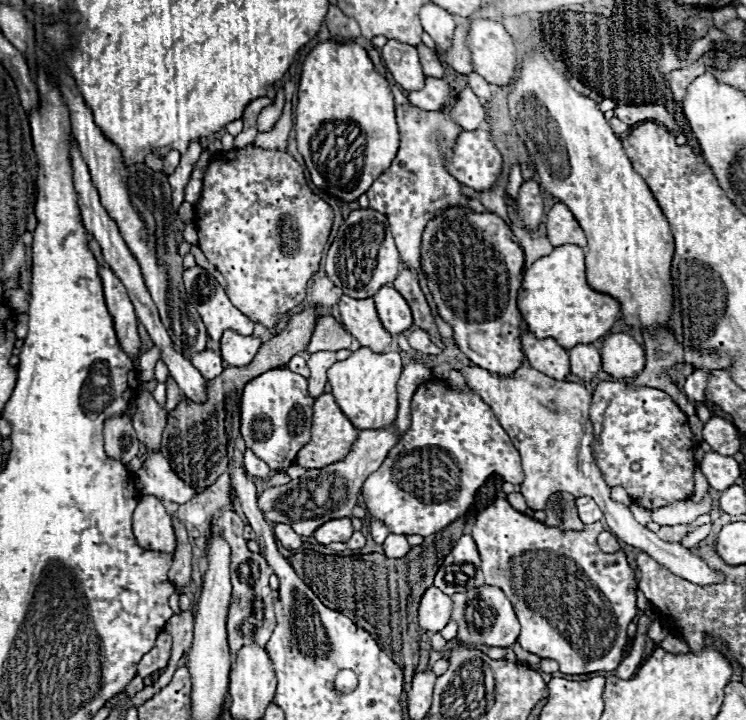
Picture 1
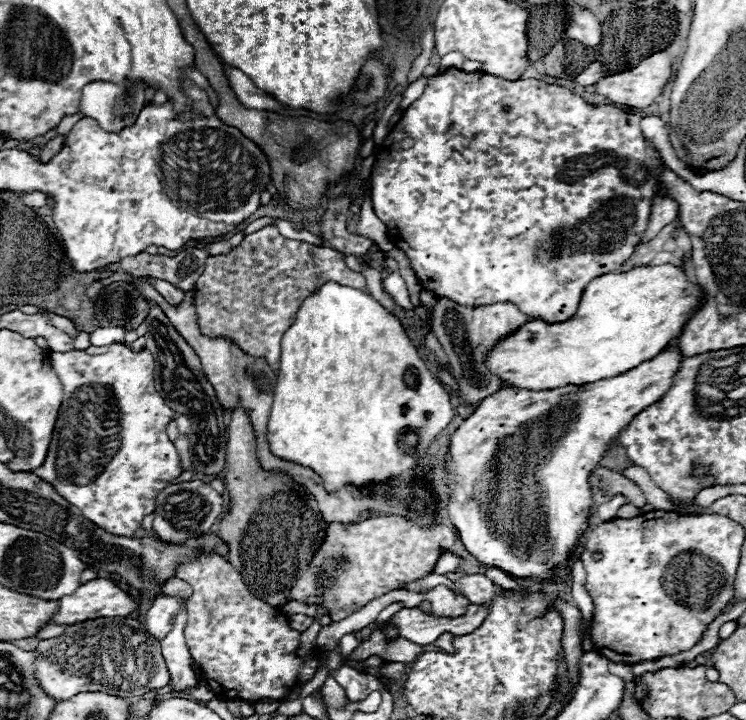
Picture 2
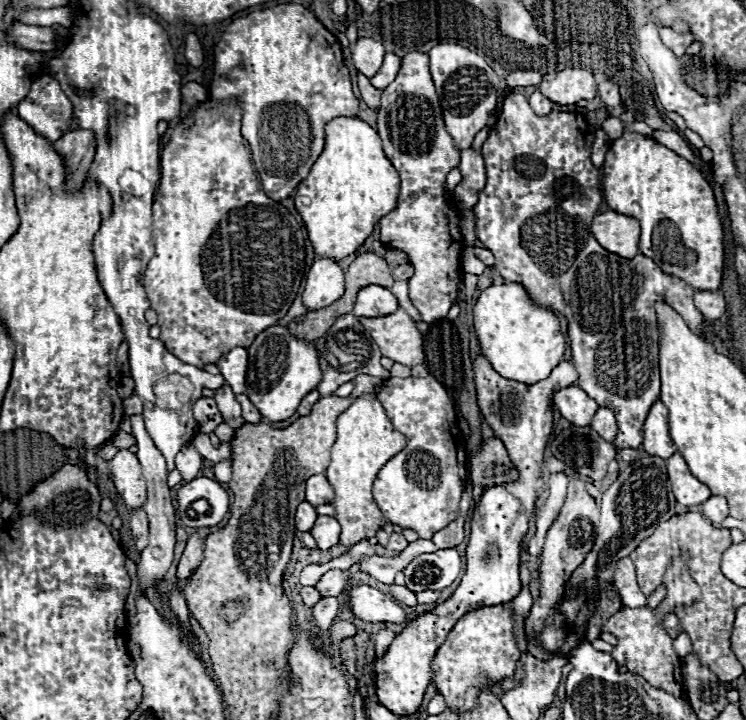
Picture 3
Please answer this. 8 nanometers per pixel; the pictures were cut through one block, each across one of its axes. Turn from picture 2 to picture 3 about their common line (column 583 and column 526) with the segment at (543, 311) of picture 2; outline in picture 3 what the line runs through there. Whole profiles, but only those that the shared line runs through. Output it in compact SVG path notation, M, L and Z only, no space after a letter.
M516 92L516 94L510 94L504 98L502 102L502 112L496 120L496 124L492 126L490 130L490 136L488 140L482 144L482 156L484 156L484 166L486 166L486 186L484 190L480 192L480 198L476 202L476 206L472 208L474 216L476 216L476 236L478 240L484 244L484 248L488 248L496 262L494 262L494 270L500 278L508 280L508 282L518 282L526 288L530 300L536 304L536 306L542 306L542 308L550 308L552 312L562 312L568 320L568 338L570 338L570 348L572 348L572 360L574 360L574 366L578 370L578 386L584 388L584 392L588 392L588 396L592 396L600 406L604 408L612 408L612 412L616 414L616 420L618 420L618 426L620 426L620 434L616 436L614 440L614 446L616 448L638 448L642 444L642 426L644 426L644 420L652 408L652 404L660 398L660 368L658 368L658 352L660 352L660 324L658 324L658 318L656 318L656 312L654 312L654 304L656 302L666 302L668 306L672 306L674 310L678 310L680 316L686 316L686 324L690 324L692 330L696 330L696 334L704 336L704 338L712 338L712 336L718 336L720 340L726 340L728 338L728 330L726 326L716 326L712 320L706 320L698 308L694 306L694 288L676 278L676 276L670 276L670 274L664 274L652 258L646 258L644 254L638 254L636 258L622 258L622 256L616 256L608 250L604 250L596 238L592 236L590 232L590 224L592 224L592 218L598 214L598 208L602 204L602 186L600 186L600 170L592 166L592 160L590 160L590 148L592 148L592 140L594 140L594 130L590 128L590 124L586 122L586 118L582 114L572 114L572 112L550 112L548 116L538 116L534 114L534 110L530 108L530 102L524 94Z

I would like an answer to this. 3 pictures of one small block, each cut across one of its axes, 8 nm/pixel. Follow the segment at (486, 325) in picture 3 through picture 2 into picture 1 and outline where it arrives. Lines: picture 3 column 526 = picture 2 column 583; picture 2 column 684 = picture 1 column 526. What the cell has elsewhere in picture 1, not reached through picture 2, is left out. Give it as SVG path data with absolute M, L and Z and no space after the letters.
M574 244L554 248L548 256L538 258L524 274L522 288L518 290L518 308L536 338L554 338L562 348L576 344L590 344L616 324L620 316L620 302L614 296L596 292L586 282L584 250Z

